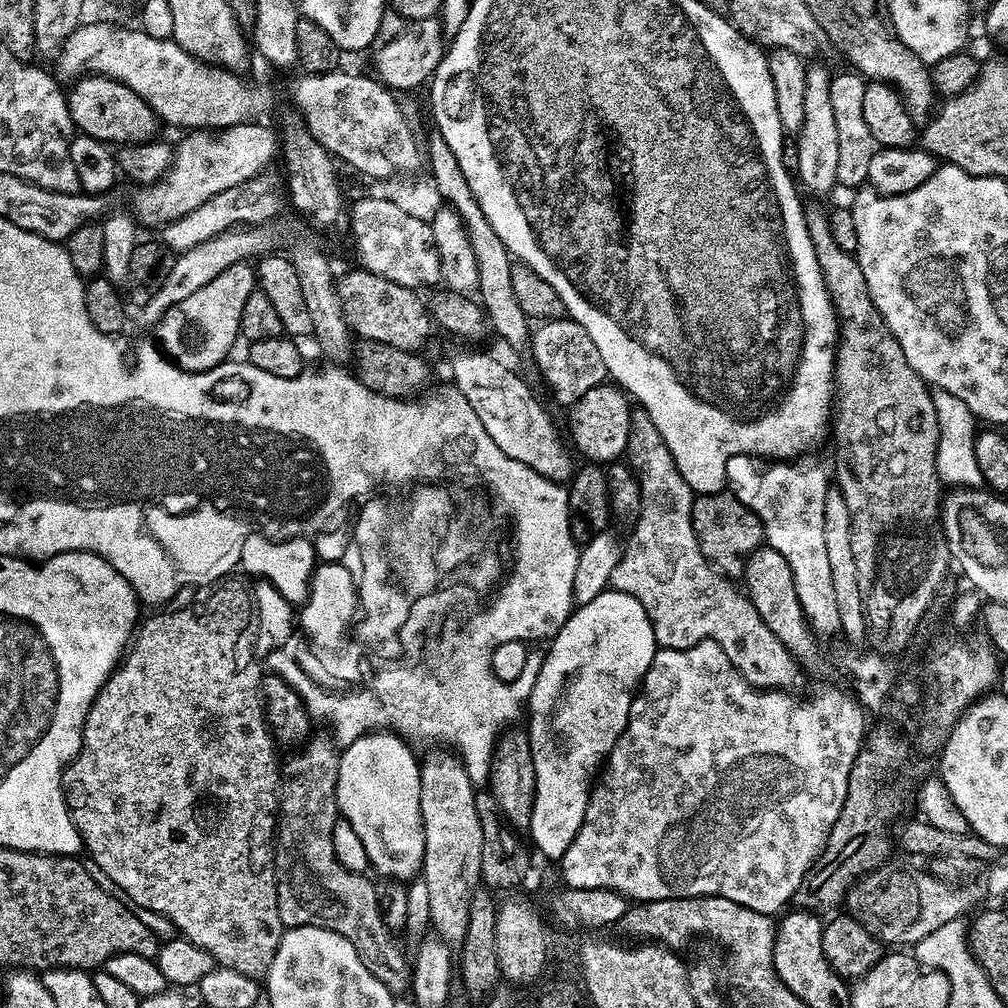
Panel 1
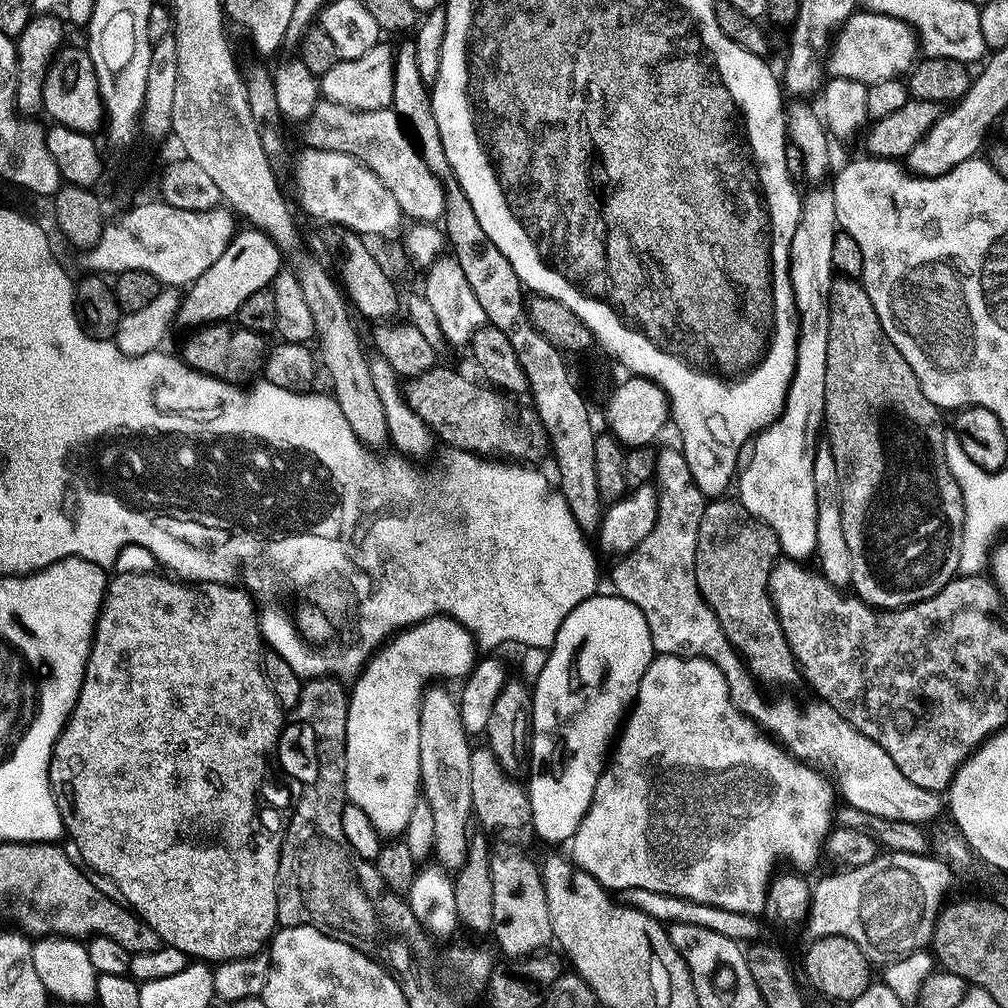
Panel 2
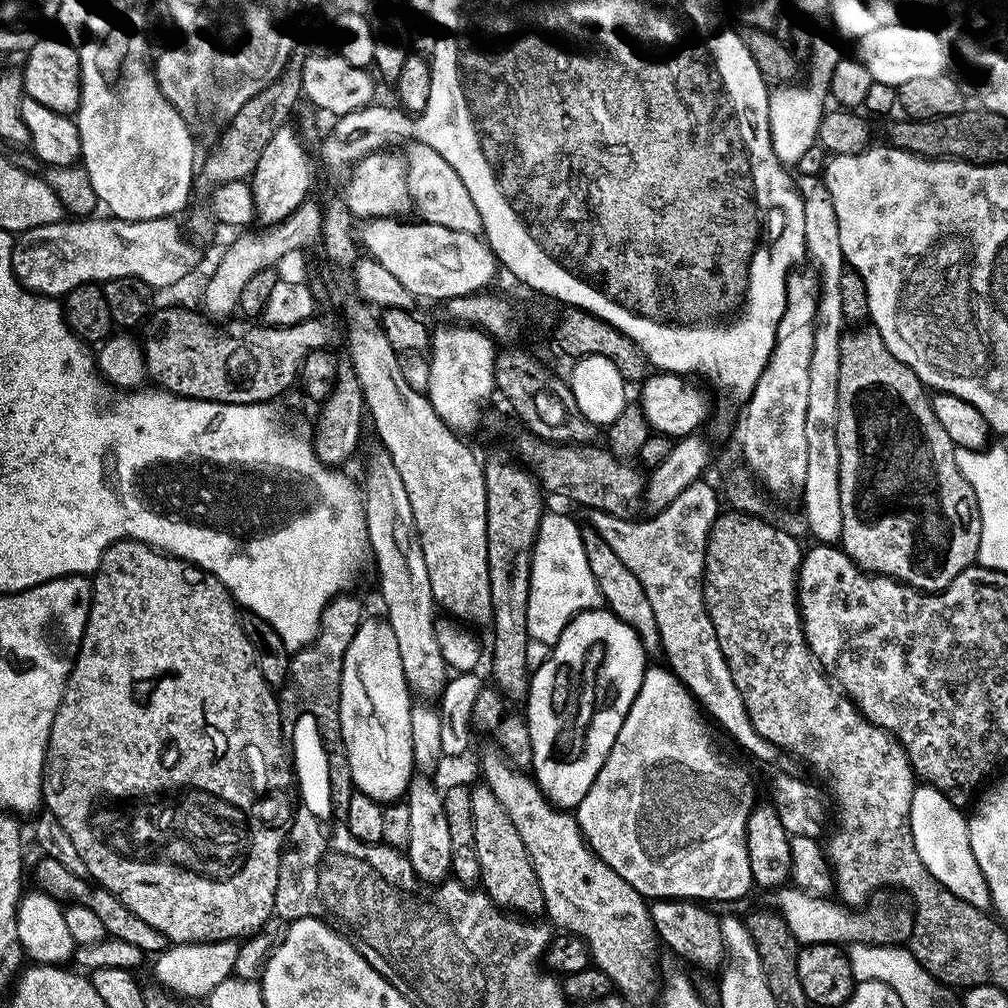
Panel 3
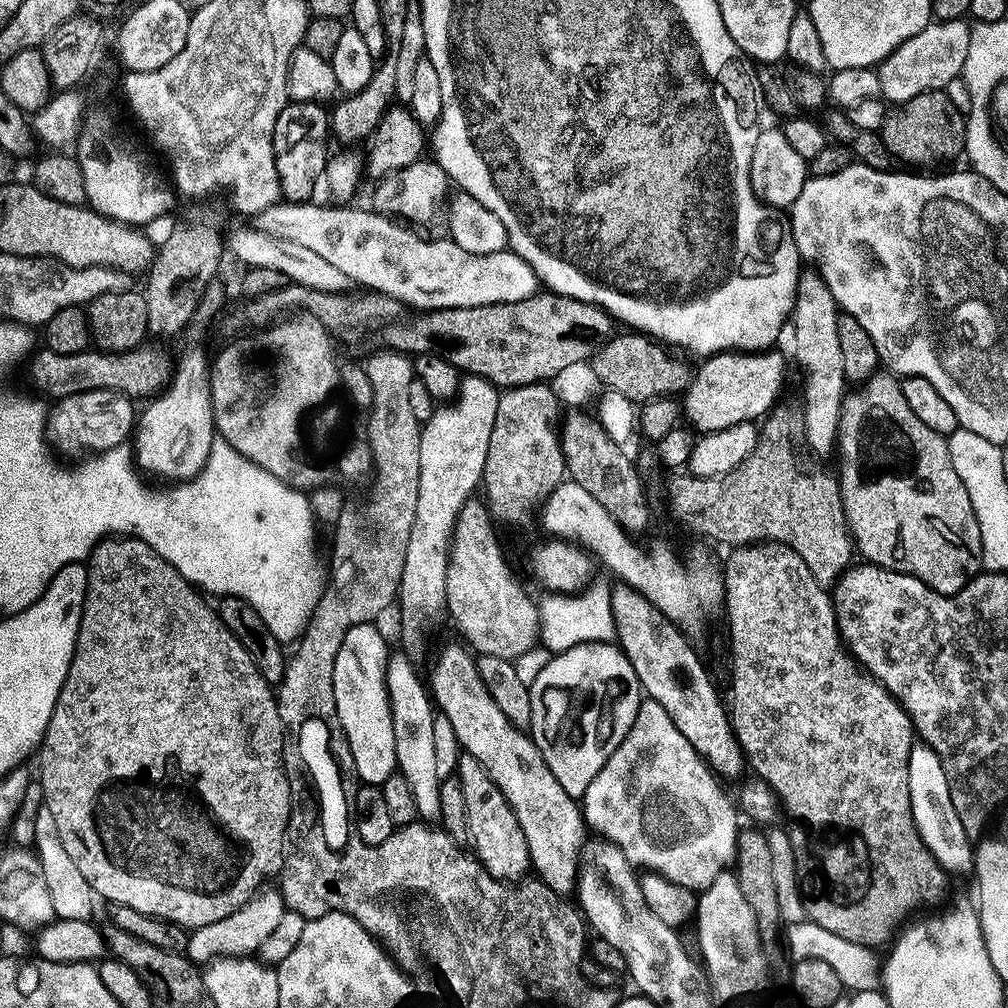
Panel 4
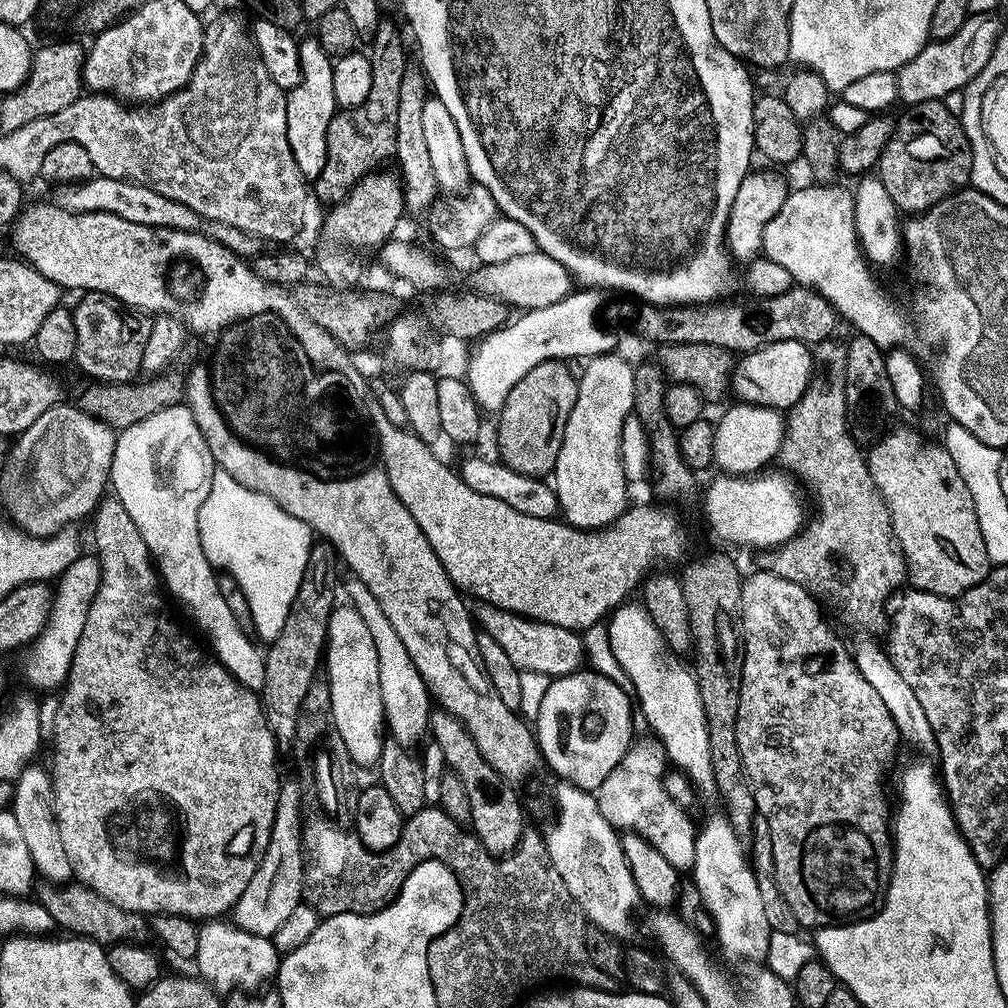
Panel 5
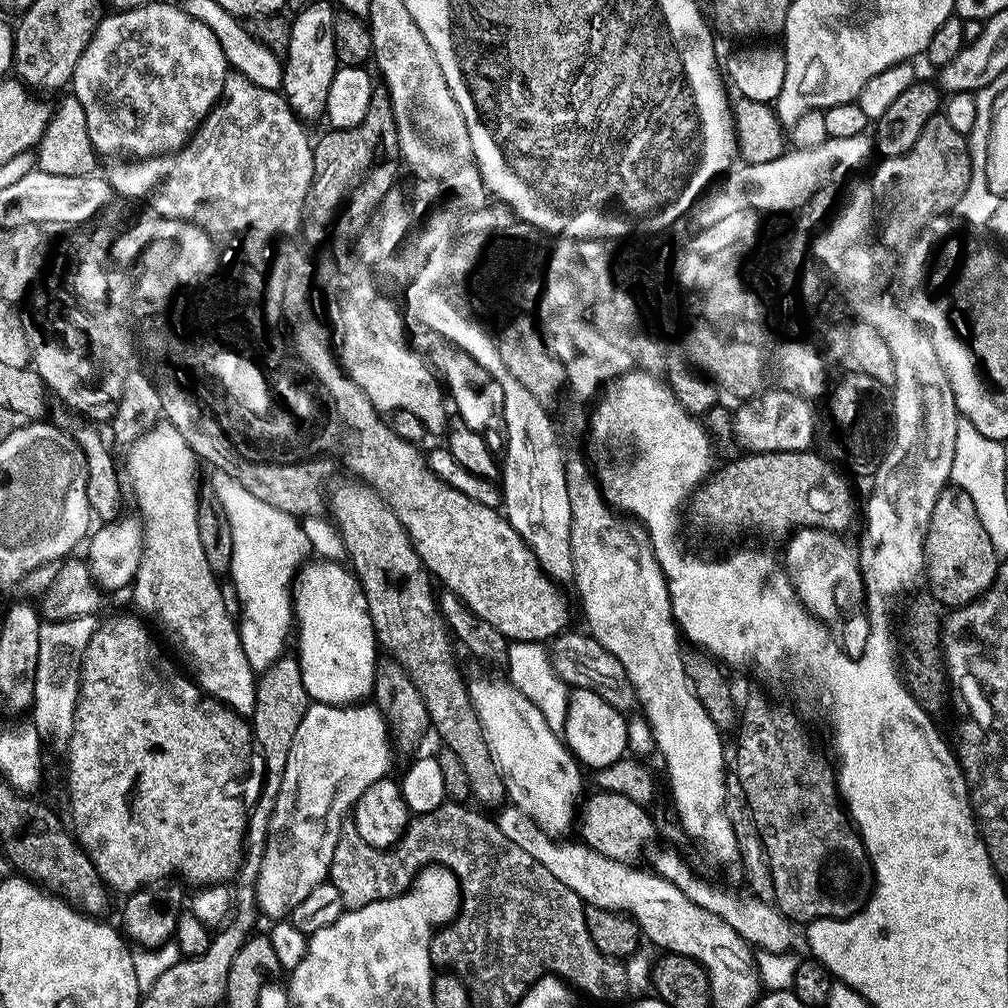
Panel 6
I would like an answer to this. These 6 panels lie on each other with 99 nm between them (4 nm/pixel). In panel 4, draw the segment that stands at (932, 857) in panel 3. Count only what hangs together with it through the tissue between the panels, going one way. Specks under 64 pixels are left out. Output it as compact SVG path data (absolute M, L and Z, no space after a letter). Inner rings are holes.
M923 742L913 743L908 769L910 770L911 810L923 844L949 875L973 873L975 871L974 844L966 834L957 810L954 809L949 778L937 752Z

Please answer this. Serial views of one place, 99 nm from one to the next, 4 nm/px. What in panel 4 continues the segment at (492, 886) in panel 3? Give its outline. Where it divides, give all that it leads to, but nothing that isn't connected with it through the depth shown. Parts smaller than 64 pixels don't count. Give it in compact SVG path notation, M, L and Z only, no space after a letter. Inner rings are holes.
M467 754L460 757L458 779L462 782L462 794L466 794L466 818L470 848L480 864L495 880L519 882L533 871L530 846L526 846L526 833L518 823L514 806L506 802L506 794L498 790L498 782L486 774L486 766L478 758Z

